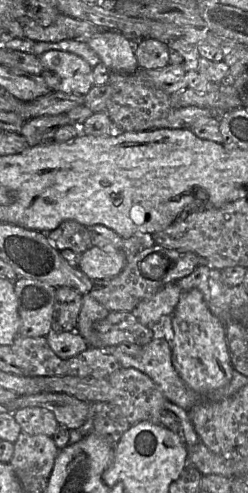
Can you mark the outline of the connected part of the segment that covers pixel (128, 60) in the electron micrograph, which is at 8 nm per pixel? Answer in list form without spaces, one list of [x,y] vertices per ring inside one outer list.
[[[102,29],[86,42],[112,72],[131,74],[139,69],[134,45],[121,33]]]

